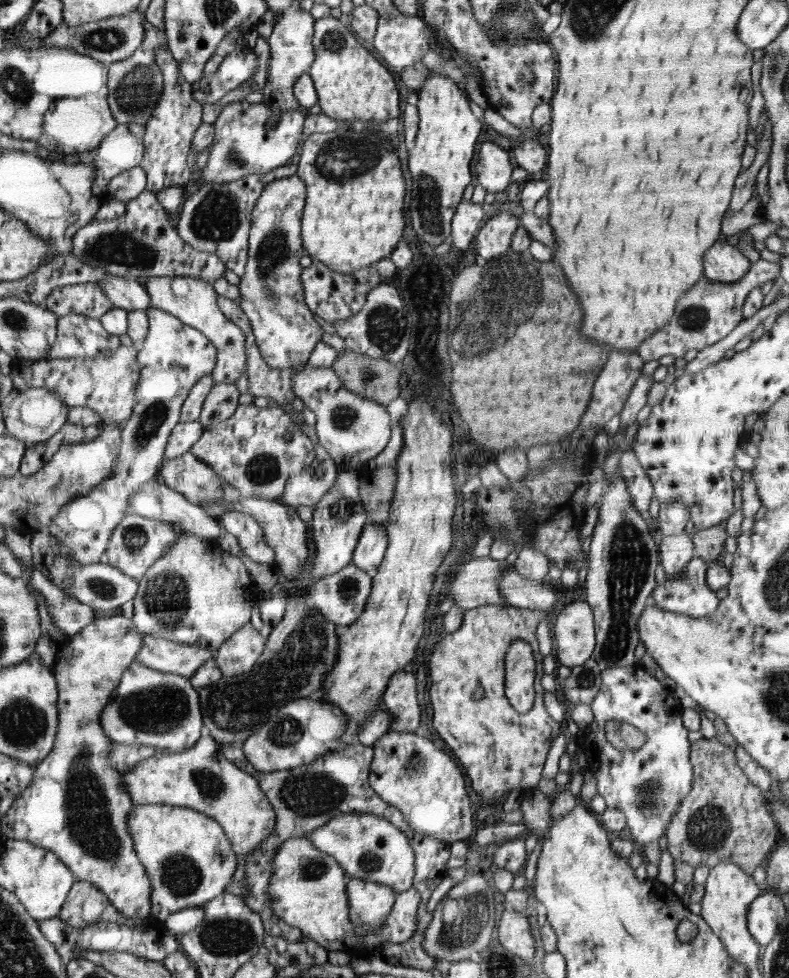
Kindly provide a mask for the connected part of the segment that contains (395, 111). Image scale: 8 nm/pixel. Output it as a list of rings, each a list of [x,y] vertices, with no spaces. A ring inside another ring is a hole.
[[[331,16],[315,21],[315,60],[309,75],[321,112],[338,121],[386,123],[400,114],[400,94],[389,69],[352,35],[350,27]]]

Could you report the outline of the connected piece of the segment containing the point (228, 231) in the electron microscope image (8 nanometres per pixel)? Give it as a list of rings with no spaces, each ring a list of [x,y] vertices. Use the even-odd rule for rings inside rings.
[[[301,149],[295,158],[283,167],[263,175],[233,180],[231,183],[215,185],[206,183],[192,196],[189,196],[180,213],[176,226],[178,235],[184,242],[201,252],[216,254],[226,268],[230,268],[240,279],[247,274],[247,260],[250,254],[251,216],[256,203],[263,194],[263,187],[272,181],[296,174]]]

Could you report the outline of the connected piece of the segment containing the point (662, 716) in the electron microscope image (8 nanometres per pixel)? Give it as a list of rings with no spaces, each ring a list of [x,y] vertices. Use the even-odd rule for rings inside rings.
[[[640,665],[632,667],[605,668],[601,671],[601,688],[591,703],[593,722],[586,728],[585,750],[590,754],[590,772],[596,775],[597,794],[604,797],[610,808],[617,808],[626,817],[625,835],[636,842],[641,850],[648,842],[662,842],[668,824],[679,809],[684,797],[691,789],[693,767],[689,760],[690,740],[688,730],[682,722],[683,707],[673,692],[664,687],[655,676],[651,676]],[[608,721],[620,721],[632,725],[646,736],[638,751],[617,750],[606,739],[605,726]]]

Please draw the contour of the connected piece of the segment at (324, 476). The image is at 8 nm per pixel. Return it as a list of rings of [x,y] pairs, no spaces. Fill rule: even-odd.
[[[316,442],[316,464],[312,464],[312,470],[300,471],[292,474],[292,480],[288,480],[288,488],[278,503],[288,506],[307,506],[314,508],[324,494],[335,483],[339,475],[339,469],[328,451]]]

